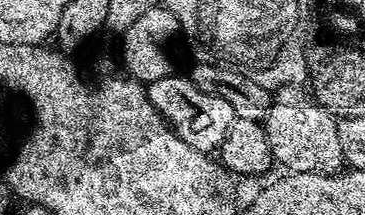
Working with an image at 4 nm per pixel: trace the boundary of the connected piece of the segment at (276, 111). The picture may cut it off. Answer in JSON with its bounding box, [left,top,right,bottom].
[264,86,346,175]

